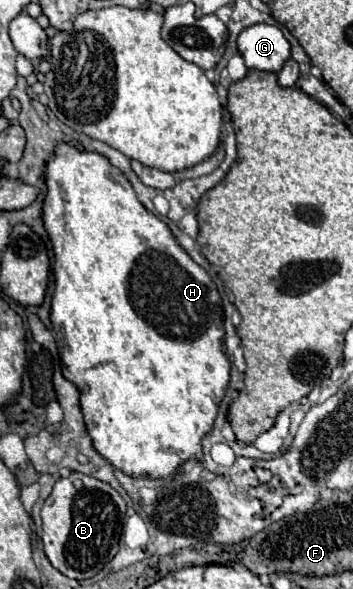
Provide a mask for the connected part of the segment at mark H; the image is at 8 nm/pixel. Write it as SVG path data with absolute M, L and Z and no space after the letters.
M66 143L58 145L54 159L46 163L46 185L48 195L44 201L44 227L50 235L54 247L54 297L52 297L52 327L56 331L56 343L62 357L64 377L70 379L80 389L80 405L84 413L86 429L92 437L94 449L114 467L122 469L130 477L152 477L164 479L172 475L186 461L202 459L202 437L212 431L218 407L230 383L230 359L224 345L224 315L222 297L210 275L192 261L186 249L174 239L166 223L162 223L154 213L146 211L136 199L136 193L124 173L108 163L100 153L78 151Z

